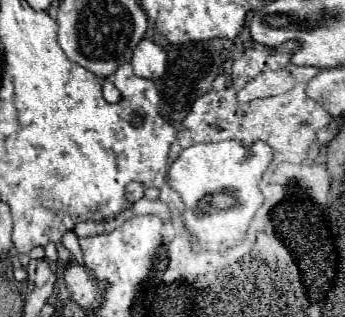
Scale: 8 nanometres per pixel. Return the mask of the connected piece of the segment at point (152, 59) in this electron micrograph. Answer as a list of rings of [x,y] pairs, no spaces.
[[[141,40],[131,58],[131,66],[135,74],[151,80],[157,80],[163,76],[165,62],[167,62],[167,54],[163,52],[161,46],[157,46],[151,40]]]

